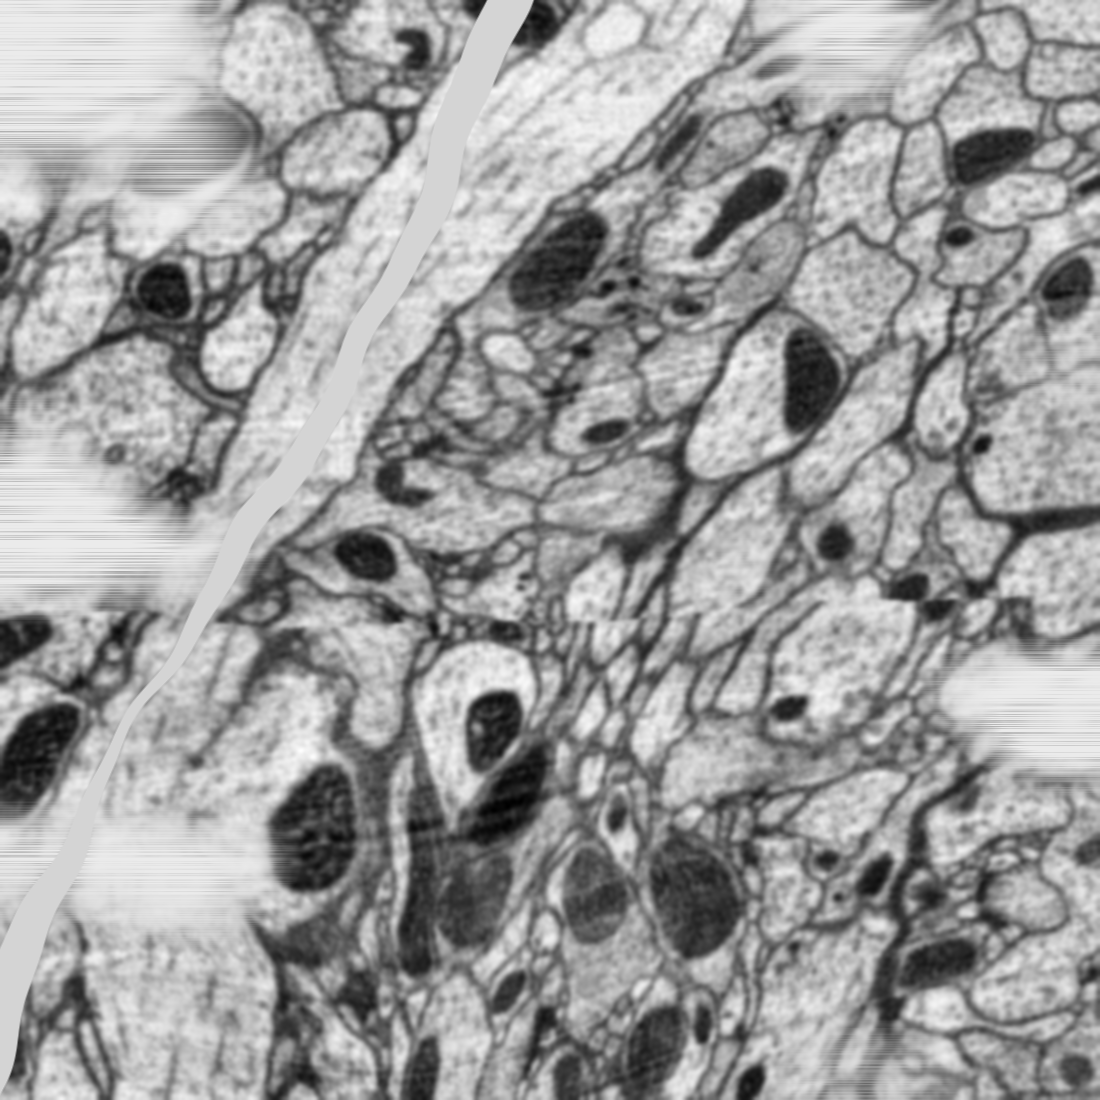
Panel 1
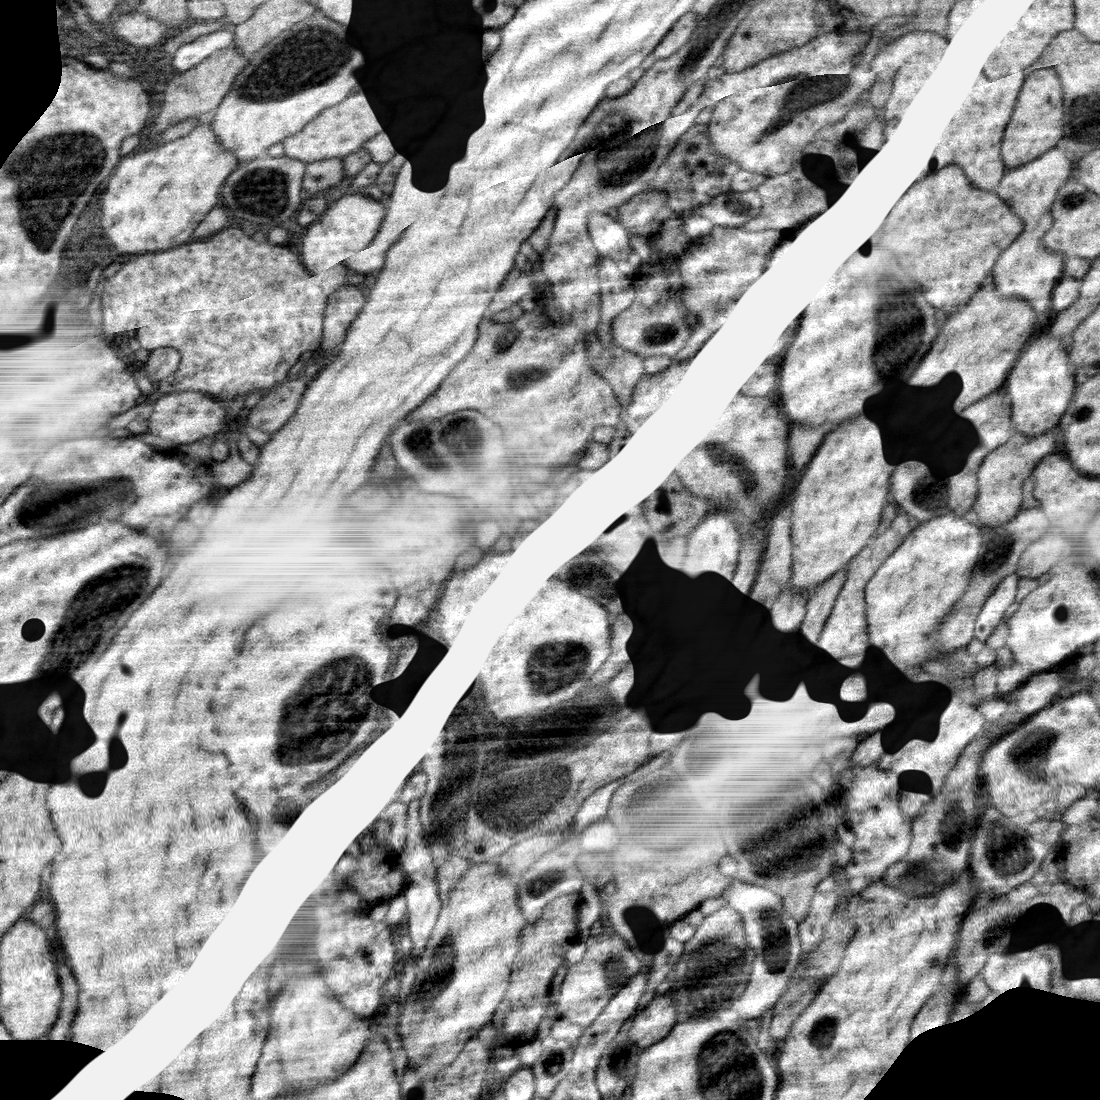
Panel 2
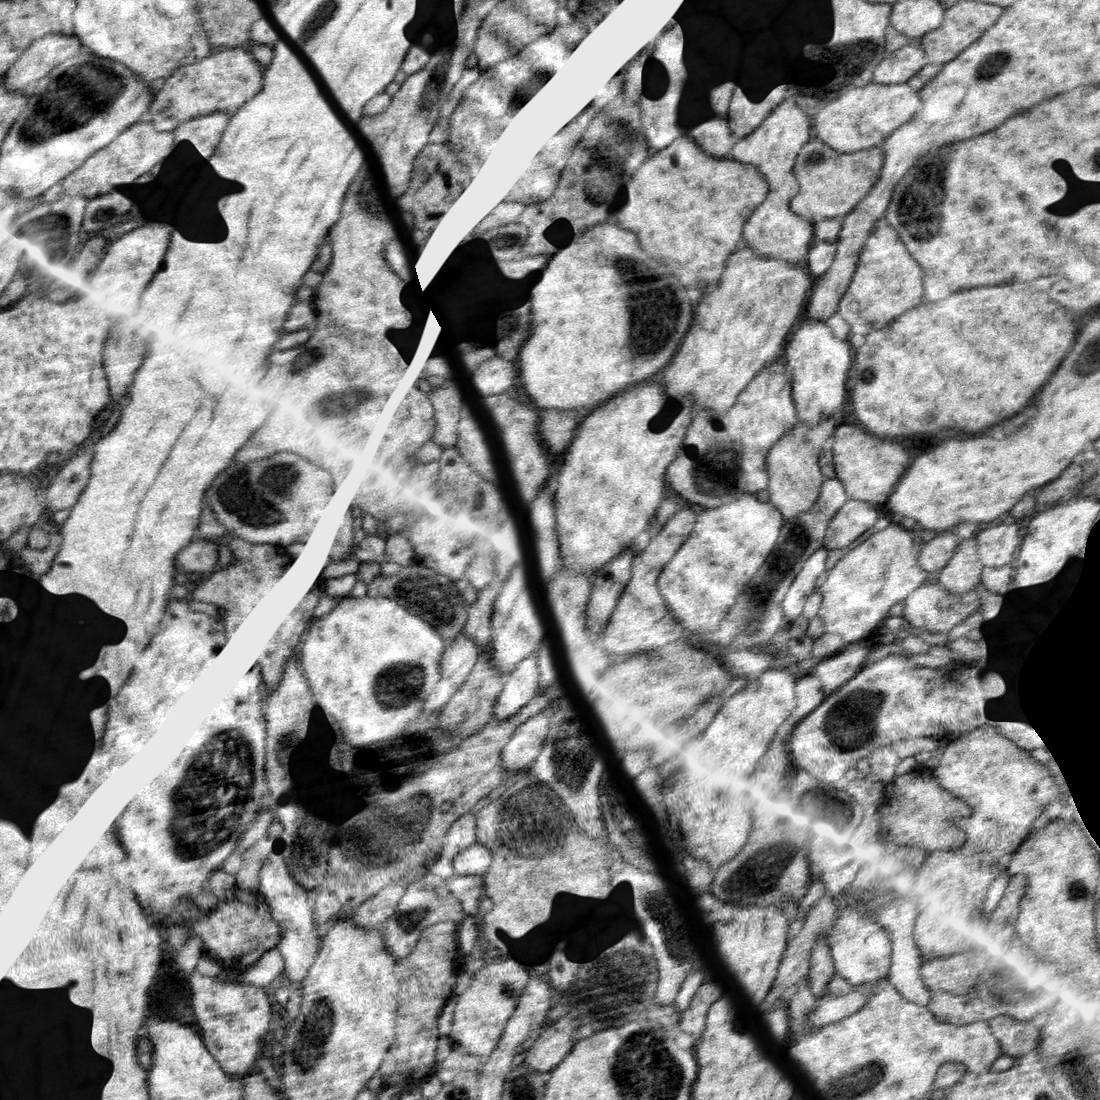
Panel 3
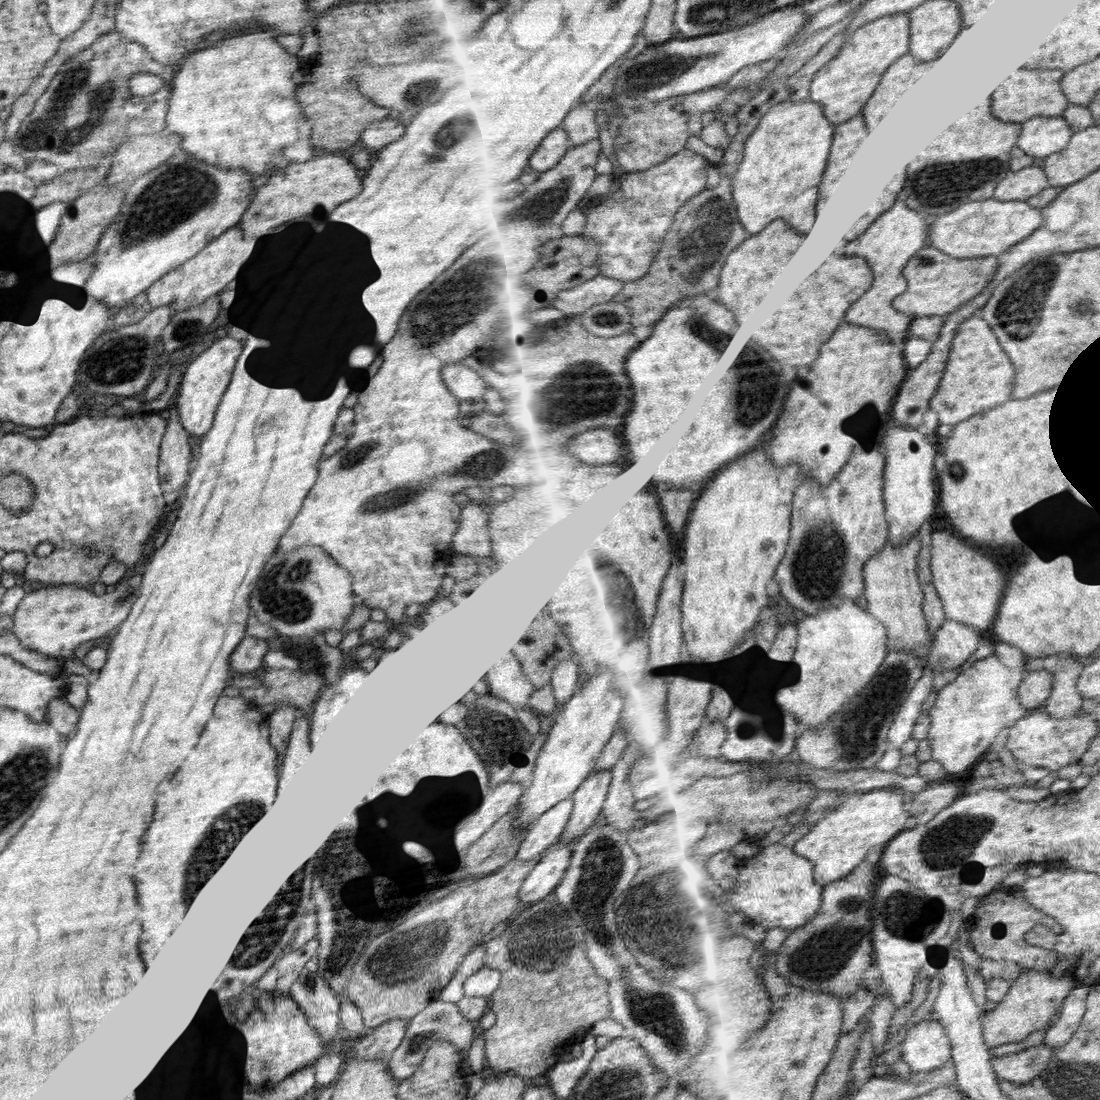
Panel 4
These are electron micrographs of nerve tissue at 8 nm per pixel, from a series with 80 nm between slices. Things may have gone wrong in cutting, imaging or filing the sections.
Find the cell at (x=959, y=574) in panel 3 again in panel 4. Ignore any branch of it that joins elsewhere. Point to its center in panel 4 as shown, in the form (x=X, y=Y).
(x=1066, y=703)

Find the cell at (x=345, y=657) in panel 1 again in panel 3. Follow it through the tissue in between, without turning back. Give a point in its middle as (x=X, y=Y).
(x=255, y=591)

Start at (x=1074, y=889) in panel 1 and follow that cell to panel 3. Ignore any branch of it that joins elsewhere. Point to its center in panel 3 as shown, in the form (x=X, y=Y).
(x=1007, y=789)

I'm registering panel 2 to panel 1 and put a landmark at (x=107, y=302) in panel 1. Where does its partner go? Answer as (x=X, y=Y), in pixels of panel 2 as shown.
(x=202, y=205)

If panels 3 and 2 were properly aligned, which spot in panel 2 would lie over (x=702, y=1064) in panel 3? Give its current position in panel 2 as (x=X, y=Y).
(x=781, y=1073)

